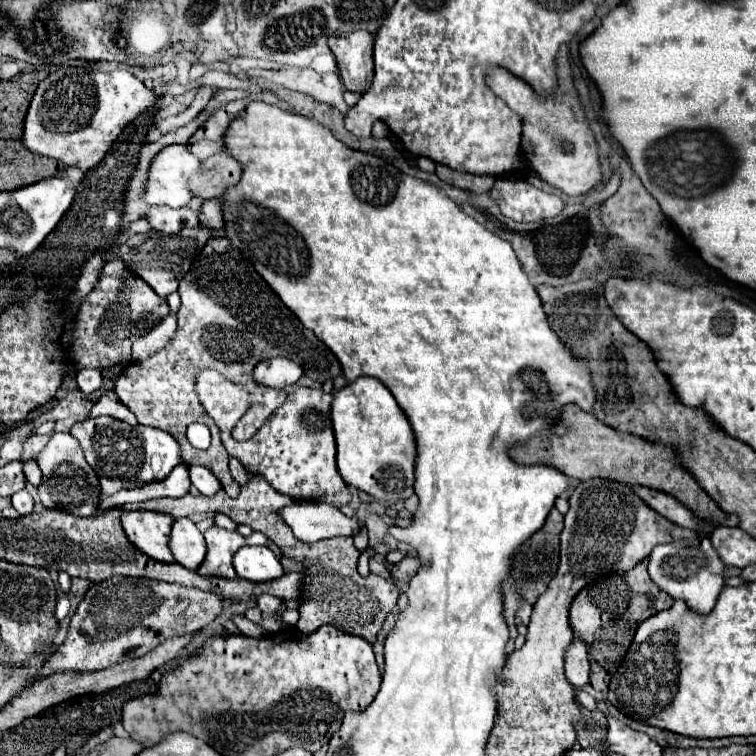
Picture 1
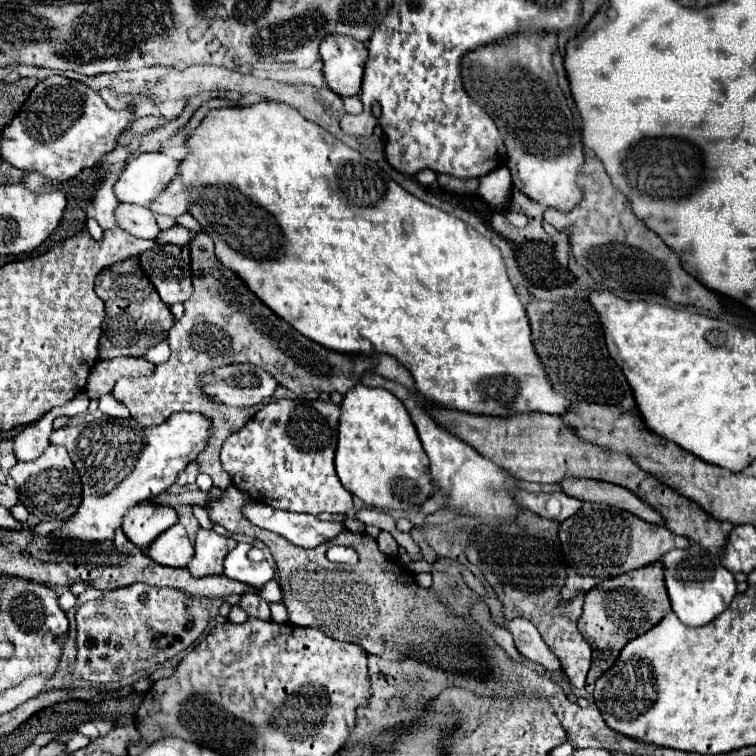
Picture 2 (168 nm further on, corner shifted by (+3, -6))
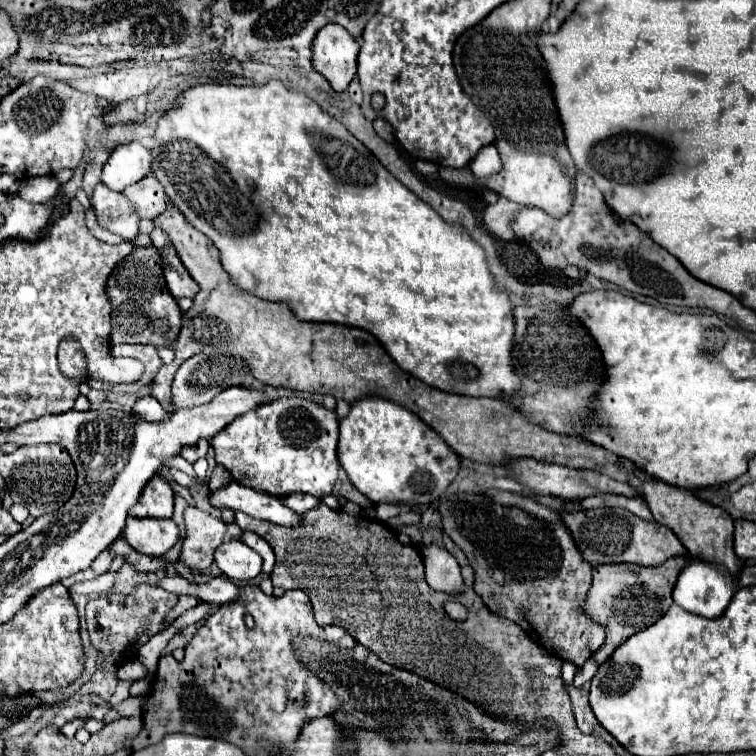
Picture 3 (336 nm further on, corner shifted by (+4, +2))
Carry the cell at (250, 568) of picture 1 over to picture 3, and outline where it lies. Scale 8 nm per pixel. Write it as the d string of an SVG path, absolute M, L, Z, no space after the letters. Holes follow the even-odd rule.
M237 540L221 544L221 548L215 552L215 562L227 578L237 582L249 582L255 578L261 572L263 564L261 556L255 550Z

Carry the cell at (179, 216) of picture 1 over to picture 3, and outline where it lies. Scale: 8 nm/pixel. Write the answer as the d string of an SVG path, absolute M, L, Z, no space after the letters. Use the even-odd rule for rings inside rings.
M99 184L93 190L91 204L95 208L97 222L103 228L123 236L125 240L133 240L137 236L141 216L137 214L129 198L109 190L105 184Z

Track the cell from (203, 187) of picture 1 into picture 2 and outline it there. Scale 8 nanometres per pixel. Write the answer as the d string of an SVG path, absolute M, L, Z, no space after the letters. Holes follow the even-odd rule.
M178 176L166 186L166 190L162 190L162 194L158 194L154 198L154 204L150 204L150 210L154 214L164 214L164 216L180 216L186 212L186 208L190 206L188 194L186 194L186 186L178 180Z

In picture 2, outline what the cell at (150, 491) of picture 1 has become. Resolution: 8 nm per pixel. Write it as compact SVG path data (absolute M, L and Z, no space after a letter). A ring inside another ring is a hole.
M190 462L188 464L188 468L180 474L180 478L176 480L176 484L180 484L180 486L186 486L186 484L192 484L192 482L196 482L196 476L198 476L200 472L198 472L198 466L194 464L194 462Z

